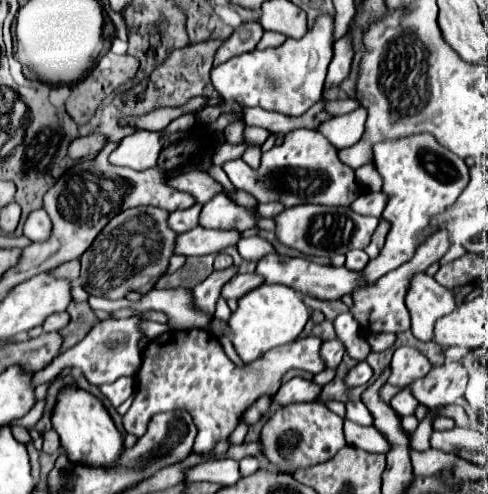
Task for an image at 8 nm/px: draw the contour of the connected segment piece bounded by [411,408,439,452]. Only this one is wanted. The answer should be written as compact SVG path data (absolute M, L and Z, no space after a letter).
M433 408L427 412L427 416L419 422L417 430L411 434L411 446L415 450L427 450L429 448L429 438L431 438L431 432L433 432L433 420L439 416L439 408Z

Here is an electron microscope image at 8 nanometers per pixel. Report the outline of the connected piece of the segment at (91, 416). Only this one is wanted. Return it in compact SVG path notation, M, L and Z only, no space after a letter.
M63 386L57 394L57 402L51 414L53 430L61 438L61 446L65 448L71 462L87 462L93 466L109 466L115 464L119 452L123 450L123 438L115 428L111 416L103 408L101 400L93 394L77 388L77 386Z

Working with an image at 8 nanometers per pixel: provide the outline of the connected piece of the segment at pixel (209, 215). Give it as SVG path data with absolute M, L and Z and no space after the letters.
M217 194L203 206L199 224L205 228L235 228L245 232L247 228L257 226L259 220L261 214L257 210L237 206L225 194Z

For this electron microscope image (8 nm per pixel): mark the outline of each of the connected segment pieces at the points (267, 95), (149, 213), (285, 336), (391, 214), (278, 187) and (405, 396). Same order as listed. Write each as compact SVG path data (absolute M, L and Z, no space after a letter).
M319 16L315 26L299 40L289 38L283 46L271 50L253 50L227 60L211 70L211 82L225 102L235 102L241 108L259 106L263 110L299 116L319 102L327 66L333 58L333 18Z
M137 206L111 218L109 224L97 234L93 244L81 256L81 276L77 284L83 288L95 288L109 300L123 298L127 292L147 294L155 288L155 282L167 272L169 258L175 250L177 234L167 224L169 214L153 206Z
M263 284L257 290L251 290L239 298L237 310L229 318L231 342L243 362L253 362L267 350L293 342L305 328L309 320L309 308L303 304L301 296L289 286L281 284Z
M415 134L403 140L379 142L375 144L373 152L373 162L383 176L383 192L389 196L383 218L391 222L391 232L383 252L379 252L379 256L369 260L369 264L363 268L363 280L367 280L367 284L375 284L383 274L411 260L417 250L415 236L423 230L423 224L427 224L435 212L443 212L447 204L453 204L459 192L463 192L463 188L469 184L469 168L463 158L437 144L431 134Z
M307 128L289 132L281 146L263 152L261 166L257 170L249 168L241 158L225 162L223 170L235 188L253 194L259 202L279 200L285 204L285 208L305 202L323 206L351 206L360 194L353 170L337 158L337 150L329 144L329 140L323 134Z
M403 388L401 392L397 392L395 396L393 396L393 400L391 400L391 408L397 412L397 414L401 414L401 416L409 416L409 414L413 414L415 412L415 408L417 408L417 400L415 400L415 396L411 394L411 388Z

